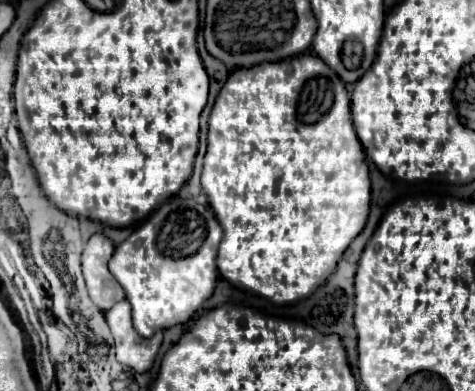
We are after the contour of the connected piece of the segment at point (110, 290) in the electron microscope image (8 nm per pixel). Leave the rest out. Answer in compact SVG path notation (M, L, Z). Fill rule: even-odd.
M102 233L92 235L82 253L82 273L86 279L86 287L90 299L100 311L108 311L112 305L124 299L124 289L106 267L112 253L114 243Z

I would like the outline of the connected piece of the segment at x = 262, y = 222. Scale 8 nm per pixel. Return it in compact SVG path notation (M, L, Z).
M304 53L304 55L276 61L276 63L260 63L248 69L236 69L230 73L228 81L220 89L216 103L212 107L208 125L210 125L208 151L206 151L204 169L202 169L202 189L208 197L208 203L218 223L224 229L224 237L222 237L218 257L216 257L220 277L228 279L234 287L240 285L240 287L252 289L260 293L262 297L268 297L274 303L292 303L292 301L308 297L322 283L326 283L326 279L334 273L342 253L352 243L352 239L362 231L370 212L370 171L364 149L352 127L350 95L346 91L346 85L342 83L342 79L338 79L338 75L334 75L334 71L330 71L330 67L326 67L326 63L322 63L322 59L318 59L318 55L312 55L312 53L310 55Z

